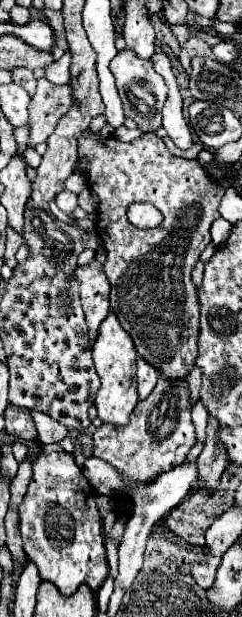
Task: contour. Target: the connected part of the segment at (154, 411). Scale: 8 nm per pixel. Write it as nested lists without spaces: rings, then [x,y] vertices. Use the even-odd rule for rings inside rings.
[[[162,381],[150,393],[146,401],[140,401],[130,415],[128,425],[104,423],[92,435],[94,457],[110,463],[126,481],[126,485],[152,483],[154,477],[182,465],[188,451],[196,443],[194,425],[190,419],[188,385],[186,381]]]

